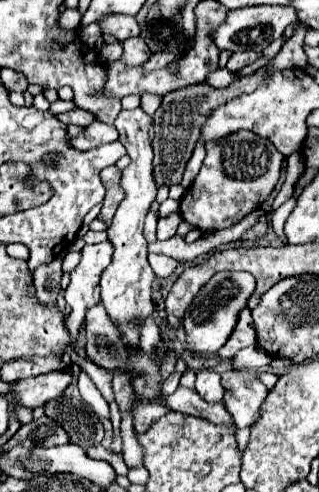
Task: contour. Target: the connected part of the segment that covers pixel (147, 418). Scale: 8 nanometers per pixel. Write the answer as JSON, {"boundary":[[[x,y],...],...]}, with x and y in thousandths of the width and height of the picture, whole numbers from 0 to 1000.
{"boundary":[[[436,819],[436,827],[423,827],[423,872],[429,880],[455,880],[498,848],[524,843],[536,831],[530,827],[511,827],[511,823],[448,823]]]}

